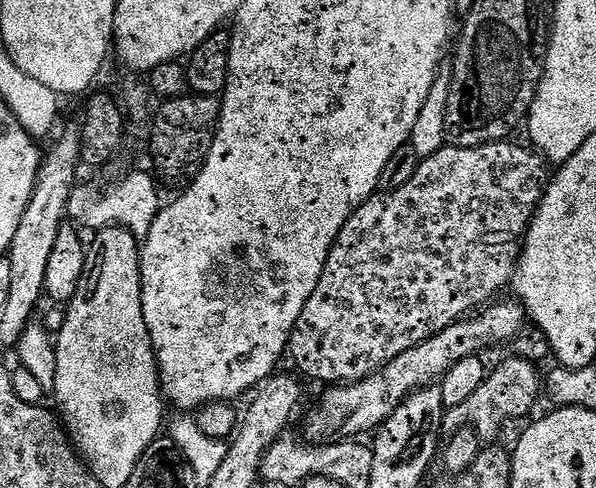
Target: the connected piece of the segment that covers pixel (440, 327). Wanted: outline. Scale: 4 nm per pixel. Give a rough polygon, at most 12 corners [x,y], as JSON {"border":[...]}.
{"border":[[447,144],[347,220],[290,334],[349,384],[513,283],[552,174]]}

